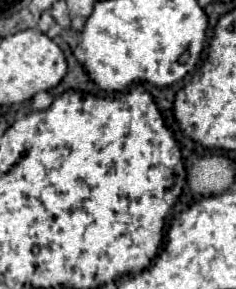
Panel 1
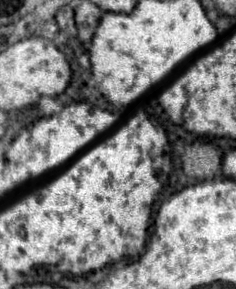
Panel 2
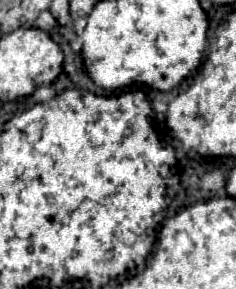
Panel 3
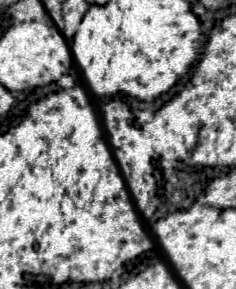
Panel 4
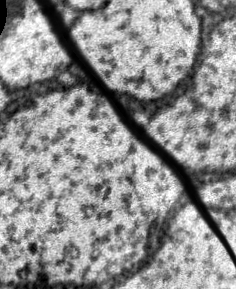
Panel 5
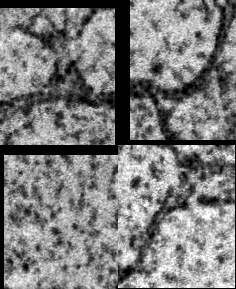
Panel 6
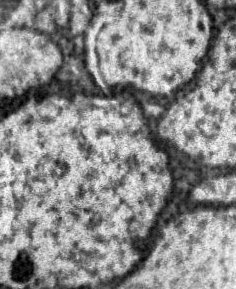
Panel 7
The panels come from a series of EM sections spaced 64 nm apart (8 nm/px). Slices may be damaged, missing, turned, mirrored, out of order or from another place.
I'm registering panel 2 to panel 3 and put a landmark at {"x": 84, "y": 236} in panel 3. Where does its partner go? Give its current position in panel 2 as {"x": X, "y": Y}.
{"x": 75, "y": 222}

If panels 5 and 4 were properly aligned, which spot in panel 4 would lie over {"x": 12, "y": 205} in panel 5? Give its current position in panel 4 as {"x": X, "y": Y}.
{"x": 21, "y": 201}

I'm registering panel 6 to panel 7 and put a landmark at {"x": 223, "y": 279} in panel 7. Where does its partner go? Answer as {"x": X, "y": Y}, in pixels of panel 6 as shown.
{"x": 222, "y": 277}

